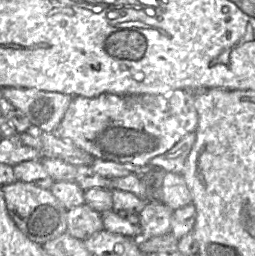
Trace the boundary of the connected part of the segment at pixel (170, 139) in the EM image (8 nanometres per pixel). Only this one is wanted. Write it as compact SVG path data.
M174 90L166 94L75 96L55 133L94 158L137 166L150 165L156 156L174 147L198 126L196 91Z

